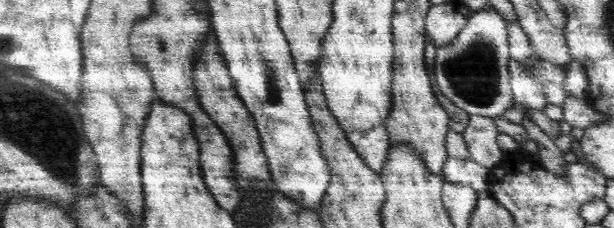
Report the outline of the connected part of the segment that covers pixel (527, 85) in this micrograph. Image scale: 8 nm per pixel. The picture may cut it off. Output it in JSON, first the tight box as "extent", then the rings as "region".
{"extent":[507,58,548,110],"region":[[[510,58],[507,70],[509,70],[509,84],[515,101],[521,103],[525,109],[543,110],[548,99],[542,93],[540,84],[527,75],[525,66]]]}

